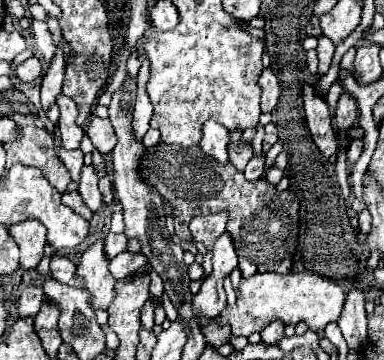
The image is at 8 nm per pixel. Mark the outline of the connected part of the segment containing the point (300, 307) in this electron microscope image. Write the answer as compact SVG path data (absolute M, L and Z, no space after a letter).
M261 273L241 281L237 291L237 305L233 309L227 307L227 311L217 315L217 321L221 325L231 325L231 333L243 337L249 337L255 331L263 331L273 321L281 321L285 325L297 325L299 321L305 321L309 329L321 331L329 323L337 323L345 305L345 295L347 293L335 281L321 275Z

